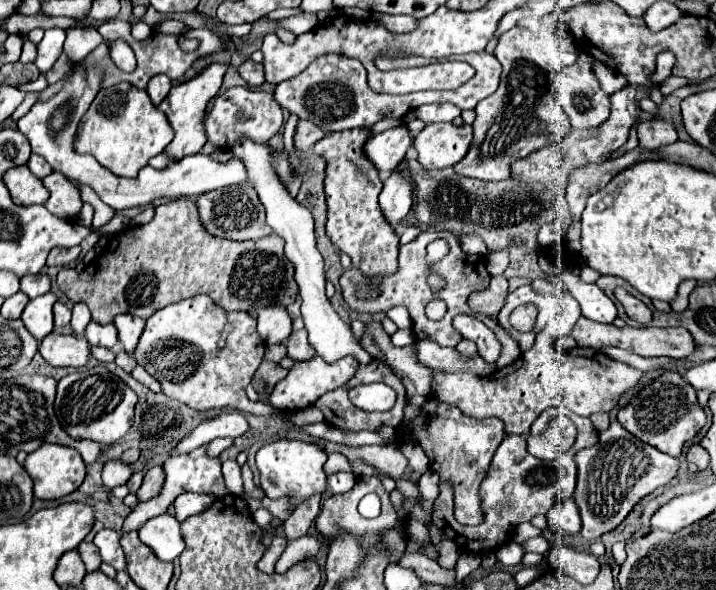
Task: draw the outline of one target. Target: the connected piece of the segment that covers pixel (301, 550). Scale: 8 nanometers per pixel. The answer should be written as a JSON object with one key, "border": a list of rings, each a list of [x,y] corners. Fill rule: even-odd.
{"border":[[[300,536],[296,540],[290,540],[284,554],[276,562],[276,572],[286,572],[292,564],[304,560],[304,558],[314,558],[322,548],[322,542],[318,536]]]}

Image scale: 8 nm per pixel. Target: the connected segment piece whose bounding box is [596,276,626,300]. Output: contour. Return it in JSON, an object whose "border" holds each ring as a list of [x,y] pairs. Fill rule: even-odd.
{"border":[[[600,276],[600,278],[596,280],[596,284],[604,290],[604,294],[608,294],[612,300],[616,300],[616,298],[614,298],[614,284],[624,288],[624,284],[626,284],[626,282],[624,282],[624,280],[620,280],[620,278],[616,278],[616,276]]]}

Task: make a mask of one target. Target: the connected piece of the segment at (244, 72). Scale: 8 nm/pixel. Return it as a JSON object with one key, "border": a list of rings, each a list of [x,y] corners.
{"border":[[[248,60],[248,62],[238,66],[238,72],[248,82],[248,86],[262,86],[262,76],[264,76],[262,64],[256,64],[256,62]]]}

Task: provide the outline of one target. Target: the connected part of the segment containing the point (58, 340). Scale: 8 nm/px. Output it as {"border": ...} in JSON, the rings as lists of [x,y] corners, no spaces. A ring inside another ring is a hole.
{"border":[[[50,334],[40,342],[38,352],[42,354],[42,358],[52,364],[52,366],[72,366],[72,368],[80,368],[86,366],[86,362],[90,360],[90,344],[84,336],[58,336],[58,334]]]}

